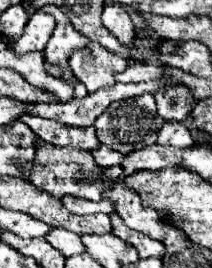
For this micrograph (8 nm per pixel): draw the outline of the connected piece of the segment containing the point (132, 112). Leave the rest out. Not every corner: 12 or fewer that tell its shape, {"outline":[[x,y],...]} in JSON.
{"outline":[[153,95],[107,107],[95,121],[103,145],[127,155],[155,145],[165,121]]}

